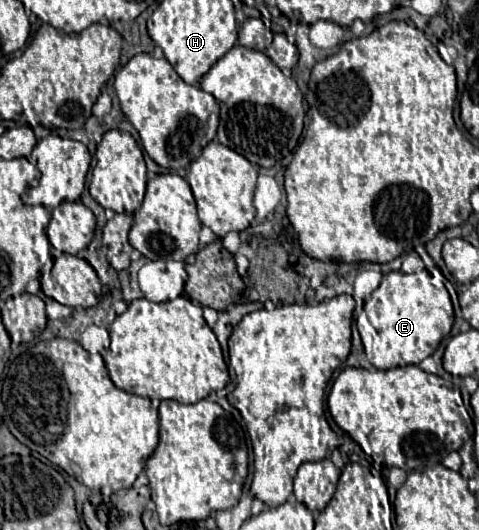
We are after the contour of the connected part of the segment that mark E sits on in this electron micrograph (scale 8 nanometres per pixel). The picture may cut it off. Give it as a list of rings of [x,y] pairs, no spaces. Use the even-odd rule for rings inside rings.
[[[424,265],[424,269],[416,273],[402,273],[399,269],[384,275],[380,287],[365,302],[363,312],[355,320],[368,361],[376,369],[418,365],[422,359],[432,355],[444,337],[450,334],[455,320],[454,309],[460,307],[456,301],[459,302],[456,290],[436,266],[433,271]]]

